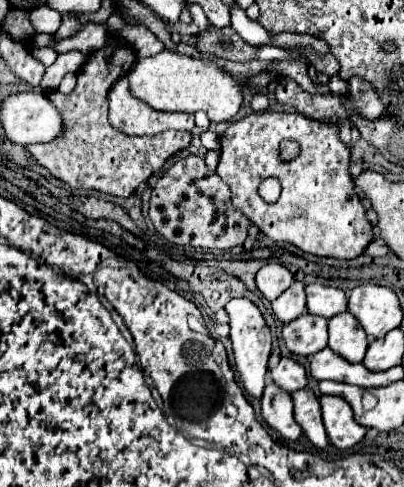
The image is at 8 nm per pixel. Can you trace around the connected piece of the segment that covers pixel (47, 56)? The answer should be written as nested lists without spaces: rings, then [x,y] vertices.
[[[32,48],[32,54],[40,60],[40,62],[44,62],[44,66],[52,66],[54,62],[56,62],[56,56],[58,56],[58,52],[54,50],[54,48]]]

